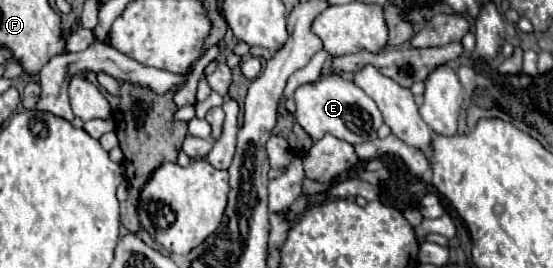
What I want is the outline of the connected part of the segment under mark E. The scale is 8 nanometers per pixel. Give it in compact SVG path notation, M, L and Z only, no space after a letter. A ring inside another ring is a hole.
M329 73L313 83L305 83L295 91L297 103L297 123L311 135L313 141L319 141L325 133L347 141L351 145L361 145L373 141L377 137L377 129L383 125L383 117L375 105L375 101L365 95L353 81L343 79L341 75Z

